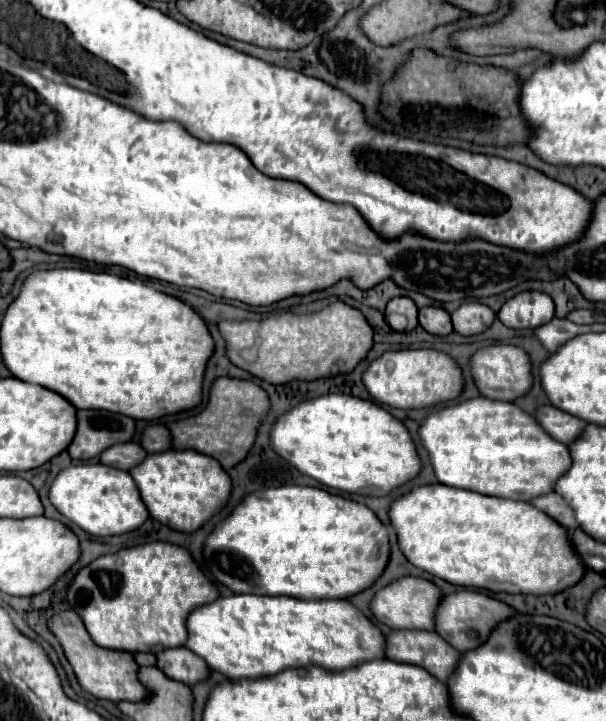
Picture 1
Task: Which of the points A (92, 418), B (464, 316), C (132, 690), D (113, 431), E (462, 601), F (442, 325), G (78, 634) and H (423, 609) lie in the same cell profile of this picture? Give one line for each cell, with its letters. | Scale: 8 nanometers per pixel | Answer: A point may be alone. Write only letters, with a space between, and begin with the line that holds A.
A D
B
C G
E
F
H

